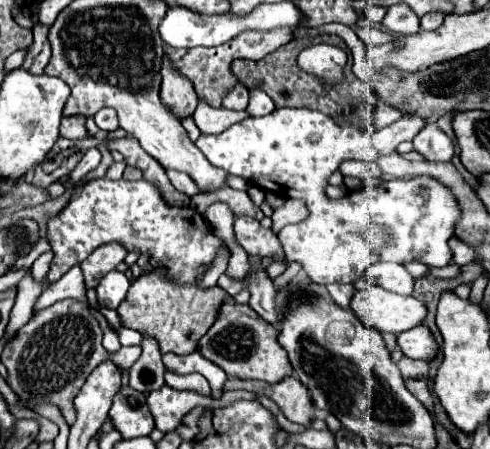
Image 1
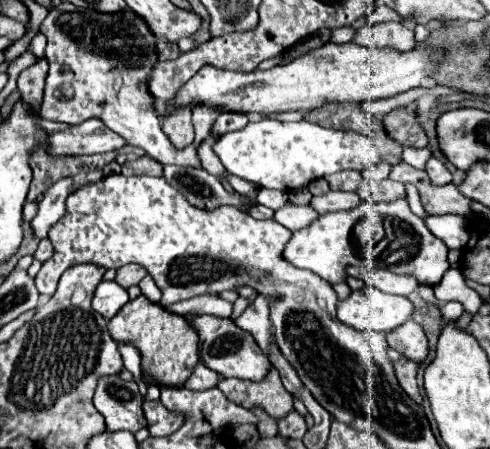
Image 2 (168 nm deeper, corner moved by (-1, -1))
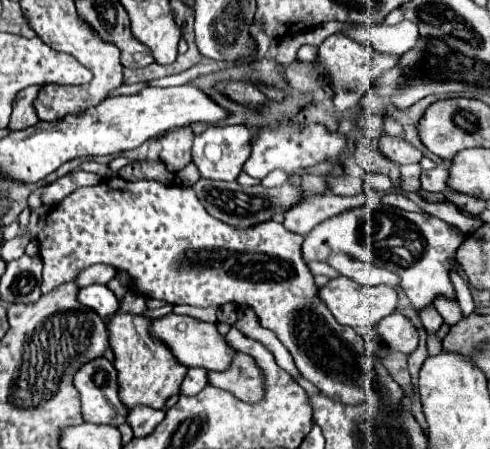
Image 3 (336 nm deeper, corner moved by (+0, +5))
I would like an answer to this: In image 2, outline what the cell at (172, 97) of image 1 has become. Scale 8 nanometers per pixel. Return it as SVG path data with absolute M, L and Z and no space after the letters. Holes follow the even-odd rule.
M186 106L170 108L162 116L162 130L176 148L190 146L194 142L194 126L190 120L190 110Z

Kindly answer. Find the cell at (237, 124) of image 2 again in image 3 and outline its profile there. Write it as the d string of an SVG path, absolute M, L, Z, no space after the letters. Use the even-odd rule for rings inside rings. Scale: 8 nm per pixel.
M215 126L199 134L193 142L193 164L199 168L201 178L207 180L237 180L243 164L251 154L251 132L245 126Z

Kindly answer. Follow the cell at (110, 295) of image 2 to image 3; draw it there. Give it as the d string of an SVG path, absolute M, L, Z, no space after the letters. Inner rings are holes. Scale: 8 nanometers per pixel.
M91 284L87 288L81 288L77 292L77 300L79 300L79 304L97 312L101 318L111 316L111 314L117 312L115 294L107 286L101 286L101 284Z

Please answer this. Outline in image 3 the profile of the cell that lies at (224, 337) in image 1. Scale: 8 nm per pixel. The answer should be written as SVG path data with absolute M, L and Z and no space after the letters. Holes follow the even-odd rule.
M167 314L149 326L151 338L163 342L171 354L175 356L177 362L181 362L187 368L205 368L205 370L225 370L225 366L231 364L231 354L235 354L225 342L223 336L219 336L217 326L209 322L201 322L189 316L177 316L177 314Z

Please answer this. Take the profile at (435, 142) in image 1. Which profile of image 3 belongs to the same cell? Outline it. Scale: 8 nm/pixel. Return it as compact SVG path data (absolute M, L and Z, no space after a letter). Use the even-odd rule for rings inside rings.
M437 166L429 172L423 172L421 188L427 192L443 192L447 188L447 170L443 166Z

